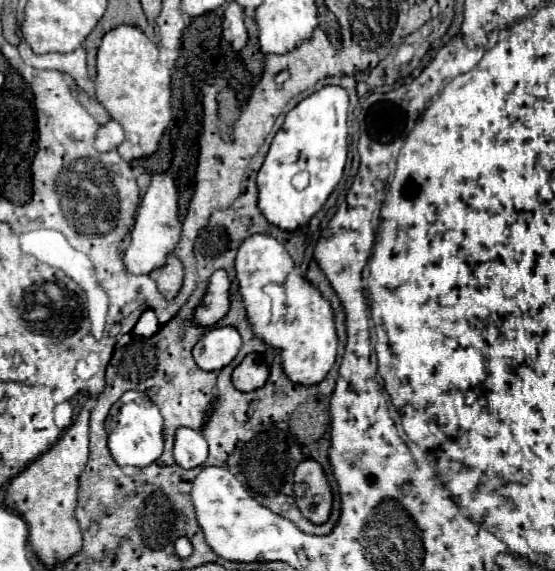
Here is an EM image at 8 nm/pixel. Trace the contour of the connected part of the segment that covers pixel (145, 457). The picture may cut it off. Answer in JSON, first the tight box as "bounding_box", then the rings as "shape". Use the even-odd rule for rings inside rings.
{"bounding_box":[106,390,164,468],"shape":[[[128,390],[124,396],[110,408],[106,418],[108,448],[118,466],[136,466],[144,468],[158,460],[164,452],[164,418],[156,404],[144,392]]]}

